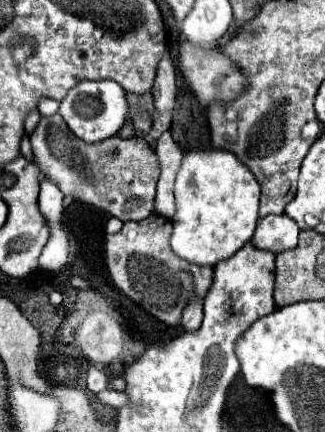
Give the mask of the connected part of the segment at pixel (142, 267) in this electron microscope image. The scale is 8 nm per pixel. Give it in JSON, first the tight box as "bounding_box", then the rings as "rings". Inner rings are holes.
{"bounding_box":[105,214,213,326],"rings":[[[153,214],[141,222],[125,222],[117,234],[107,234],[105,240],[105,262],[113,284],[127,294],[133,302],[153,314],[157,320],[179,326],[181,314],[189,304],[191,296],[205,298],[213,282],[213,268],[189,264],[173,254],[169,246],[173,224],[161,214]],[[191,274],[191,276],[189,276]]]}

